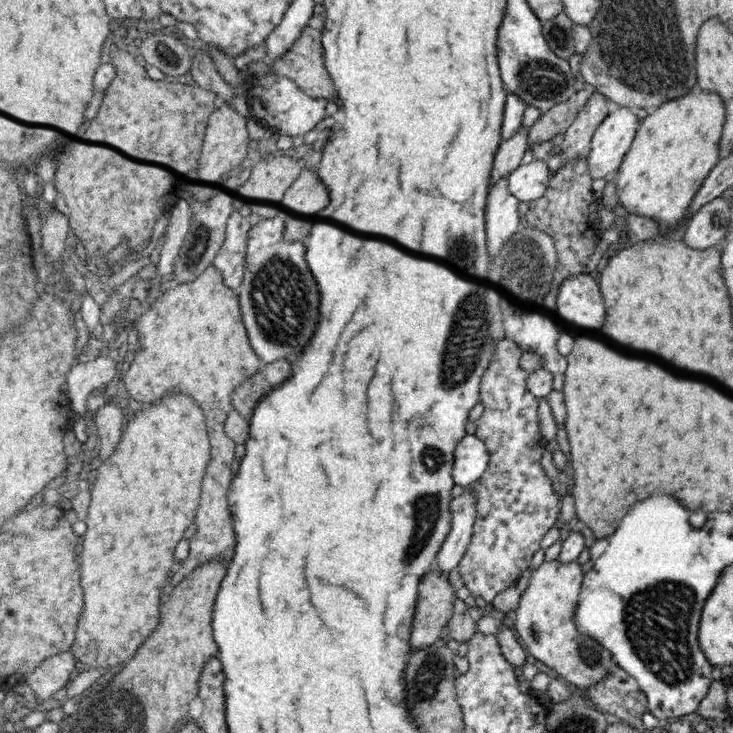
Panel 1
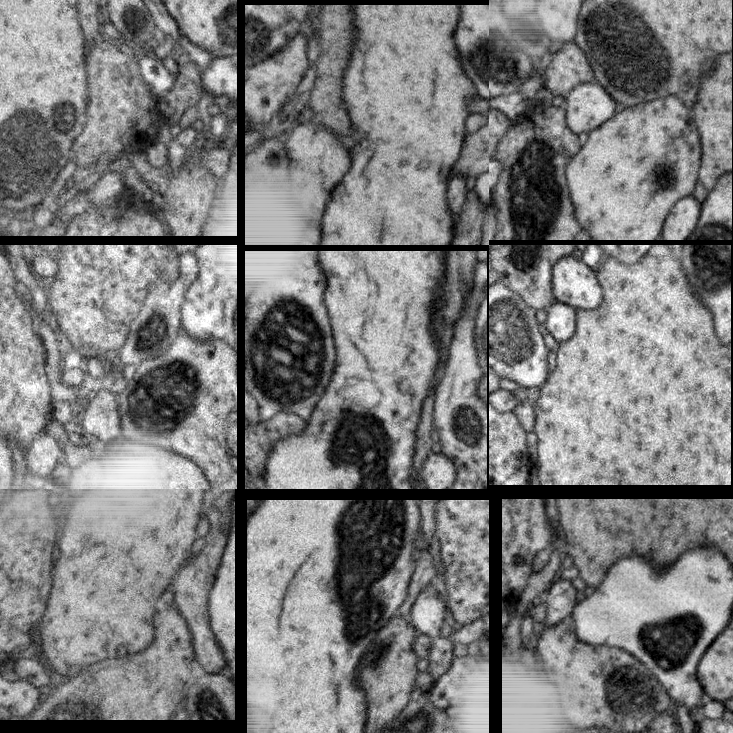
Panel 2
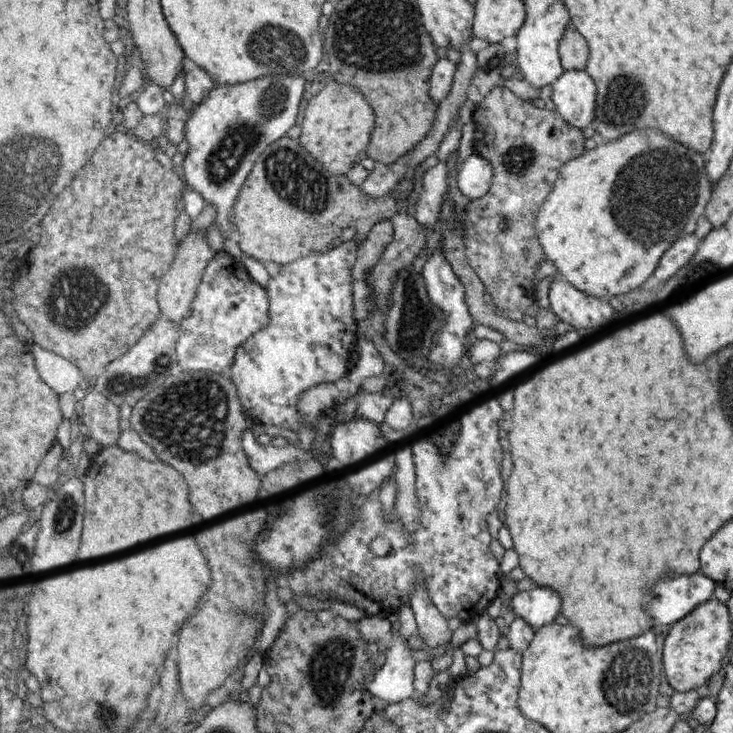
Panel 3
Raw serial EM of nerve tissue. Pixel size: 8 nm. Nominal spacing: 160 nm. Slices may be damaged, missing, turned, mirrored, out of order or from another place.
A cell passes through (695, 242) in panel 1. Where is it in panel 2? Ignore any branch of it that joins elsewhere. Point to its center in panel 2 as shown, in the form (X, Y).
(685, 218)

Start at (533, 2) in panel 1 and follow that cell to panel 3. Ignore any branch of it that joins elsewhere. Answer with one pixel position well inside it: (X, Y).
(500, 15)

